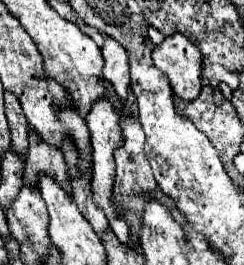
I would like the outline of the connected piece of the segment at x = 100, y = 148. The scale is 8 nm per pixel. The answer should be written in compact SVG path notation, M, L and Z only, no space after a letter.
M99 100L93 104L91 112L87 114L87 126L91 130L91 142L93 142L93 200L95 204L105 212L111 230L115 232L115 236L123 242L129 244L129 226L121 216L119 204L111 200L111 192L113 192L113 178L115 178L115 160L113 160L113 152L123 146L123 134L121 134L121 126L119 126L119 116L121 112L115 112L113 104L107 100Z

